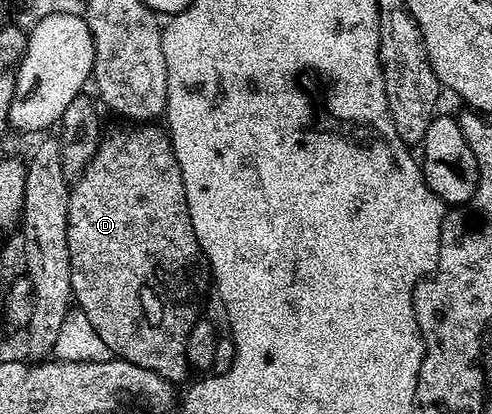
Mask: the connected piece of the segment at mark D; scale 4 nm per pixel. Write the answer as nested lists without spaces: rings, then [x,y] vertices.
[[[131,123],[128,129],[115,129],[100,140],[93,159],[85,167],[81,176],[74,178],[70,186],[69,215],[67,216],[67,242],[69,243],[69,267],[71,268],[71,295],[78,312],[93,323],[93,331],[101,335],[105,347],[120,361],[137,363],[137,367],[145,367],[145,371],[153,371],[167,381],[180,383],[189,374],[187,363],[187,340],[189,331],[201,320],[199,304],[203,301],[203,273],[199,270],[201,250],[199,240],[193,231],[193,223],[187,206],[185,183],[181,175],[181,167],[177,163],[177,155],[171,146],[171,138],[166,128],[155,123]]]

